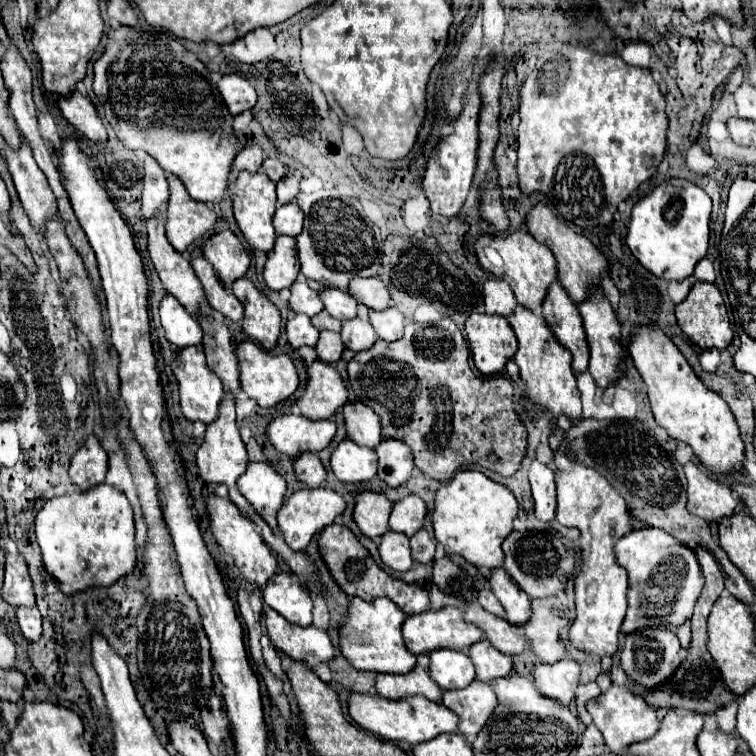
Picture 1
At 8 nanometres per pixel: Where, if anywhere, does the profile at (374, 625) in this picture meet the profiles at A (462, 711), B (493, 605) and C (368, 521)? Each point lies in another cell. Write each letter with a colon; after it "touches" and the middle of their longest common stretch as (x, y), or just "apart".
A: apart
B: apart
C: apart

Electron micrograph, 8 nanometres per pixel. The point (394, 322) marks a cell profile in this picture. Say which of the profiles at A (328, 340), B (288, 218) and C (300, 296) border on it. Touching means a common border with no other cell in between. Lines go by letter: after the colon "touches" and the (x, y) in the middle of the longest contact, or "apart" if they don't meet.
A: apart
B: apart
C: apart

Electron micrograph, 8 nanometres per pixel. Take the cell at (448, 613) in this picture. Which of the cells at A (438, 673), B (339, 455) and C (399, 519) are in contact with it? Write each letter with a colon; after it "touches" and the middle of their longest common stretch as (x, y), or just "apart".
A: touches (448, 648)
B: apart
C: apart

